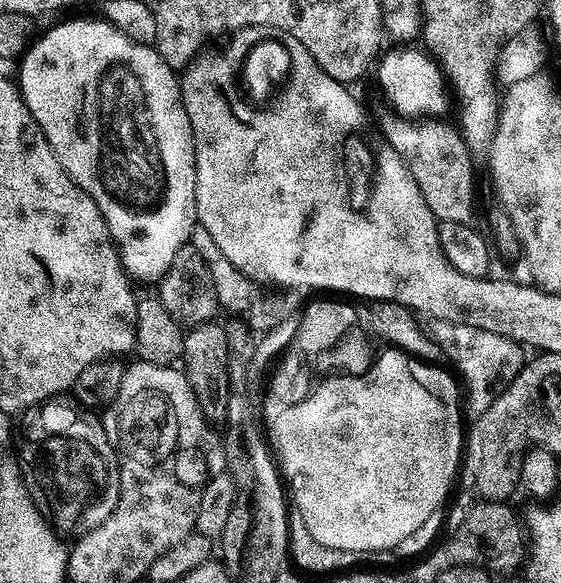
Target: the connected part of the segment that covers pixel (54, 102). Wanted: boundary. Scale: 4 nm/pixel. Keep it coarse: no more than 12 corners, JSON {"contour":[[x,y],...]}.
{"contour":[[70,18],[16,85],[153,283],[191,241],[196,152],[154,46]]}

